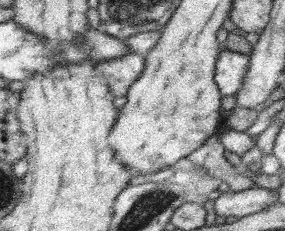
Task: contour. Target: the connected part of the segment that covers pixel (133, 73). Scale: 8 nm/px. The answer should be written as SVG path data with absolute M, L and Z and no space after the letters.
M126 52L122 57L100 60L96 65L96 72L103 76L108 89L116 97L124 97L144 69L144 57L132 52Z

